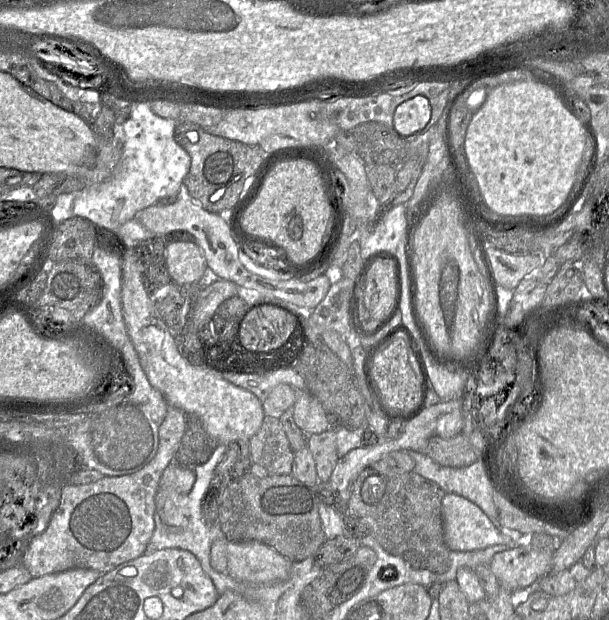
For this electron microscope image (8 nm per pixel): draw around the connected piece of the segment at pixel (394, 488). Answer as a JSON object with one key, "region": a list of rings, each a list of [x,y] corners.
{"region":[[[379,460],[365,467],[356,478],[347,504],[347,514],[364,521],[369,527],[369,534],[388,553],[403,557],[414,569],[442,574],[450,567],[450,550],[445,543],[442,518],[442,499],[445,494],[436,483],[415,471],[396,473]]]}

